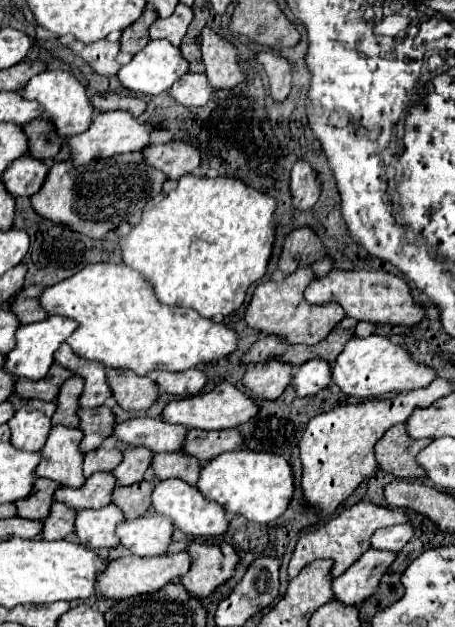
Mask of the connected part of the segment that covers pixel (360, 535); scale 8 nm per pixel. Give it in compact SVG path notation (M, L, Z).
M360 501L348 509L344 509L338 517L316 525L310 533L302 535L296 543L296 549L292 553L290 565L288 565L288 577L296 577L300 573L300 569L304 565L308 565L310 561L316 559L332 559L332 569L330 569L330 577L336 579L340 573L344 573L364 551L368 551L368 537L372 537L372 533L380 527L390 527L390 525L398 525L398 523L406 523L406 515L400 509L388 509L388 507L380 507L368 501Z

